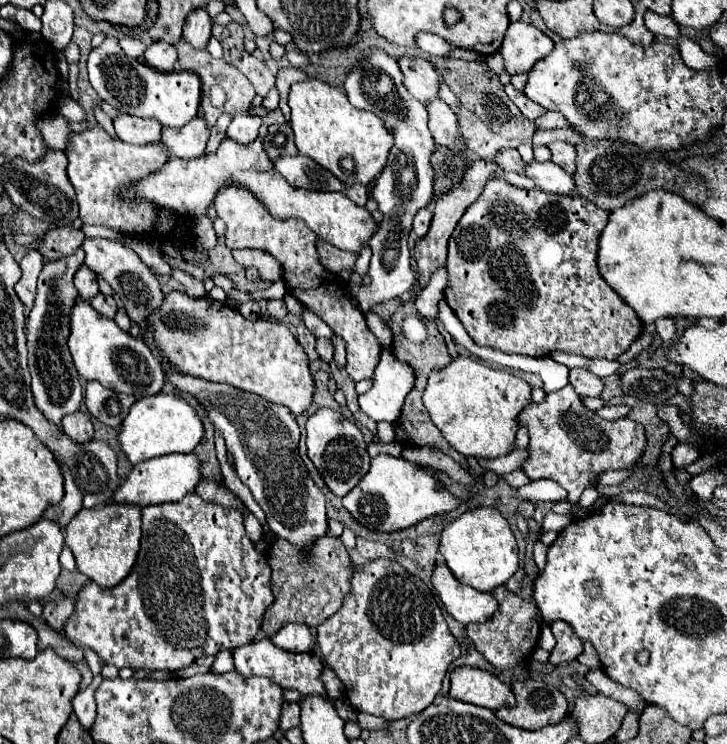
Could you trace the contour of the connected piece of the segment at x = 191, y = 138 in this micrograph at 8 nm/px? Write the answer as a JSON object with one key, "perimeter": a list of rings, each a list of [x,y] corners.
{"perimeter":[[[193,117],[181,129],[163,127],[159,141],[167,147],[171,157],[195,159],[203,155],[207,139],[209,139],[209,125],[201,117]]]}

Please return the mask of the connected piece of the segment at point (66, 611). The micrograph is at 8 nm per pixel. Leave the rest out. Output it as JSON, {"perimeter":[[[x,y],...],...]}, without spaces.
{"perimeter":[[[61,597],[59,601],[49,601],[43,605],[43,621],[51,625],[55,631],[61,631],[65,621],[73,615],[75,601],[69,597]]]}

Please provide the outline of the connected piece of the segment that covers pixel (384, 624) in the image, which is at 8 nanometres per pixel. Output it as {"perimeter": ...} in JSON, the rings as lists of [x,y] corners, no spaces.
{"perimeter":[[[373,559],[355,565],[351,593],[341,607],[317,627],[317,641],[325,663],[337,673],[345,687],[345,699],[357,709],[387,721],[397,721],[421,713],[441,689],[449,665],[459,657],[459,643],[451,635],[433,591],[405,567],[391,559]]]}

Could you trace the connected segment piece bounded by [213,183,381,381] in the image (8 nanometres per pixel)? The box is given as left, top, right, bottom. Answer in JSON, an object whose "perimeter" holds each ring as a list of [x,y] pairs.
{"perimeter":[[[227,183],[225,189],[217,191],[219,195],[213,199],[213,207],[217,215],[225,221],[225,243],[229,249],[261,249],[271,253],[283,265],[283,281],[287,291],[293,293],[301,303],[305,303],[313,313],[317,313],[325,323],[341,335],[347,343],[347,373],[353,381],[371,379],[377,367],[377,359],[381,355],[381,347],[377,337],[369,331],[363,313],[353,305],[349,295],[345,295],[345,283],[329,273],[317,255],[315,241],[317,237],[301,219],[275,219],[269,215],[269,209],[257,199],[247,187],[237,183]]]}

